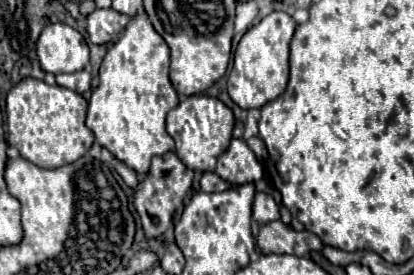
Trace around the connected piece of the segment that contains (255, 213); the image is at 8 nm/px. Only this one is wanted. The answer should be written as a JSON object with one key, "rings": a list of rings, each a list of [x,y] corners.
{"rings":[[[256,193],[254,205],[252,205],[252,219],[256,223],[262,223],[262,225],[280,219],[280,209],[278,209],[276,201],[272,199],[272,195]]]}

